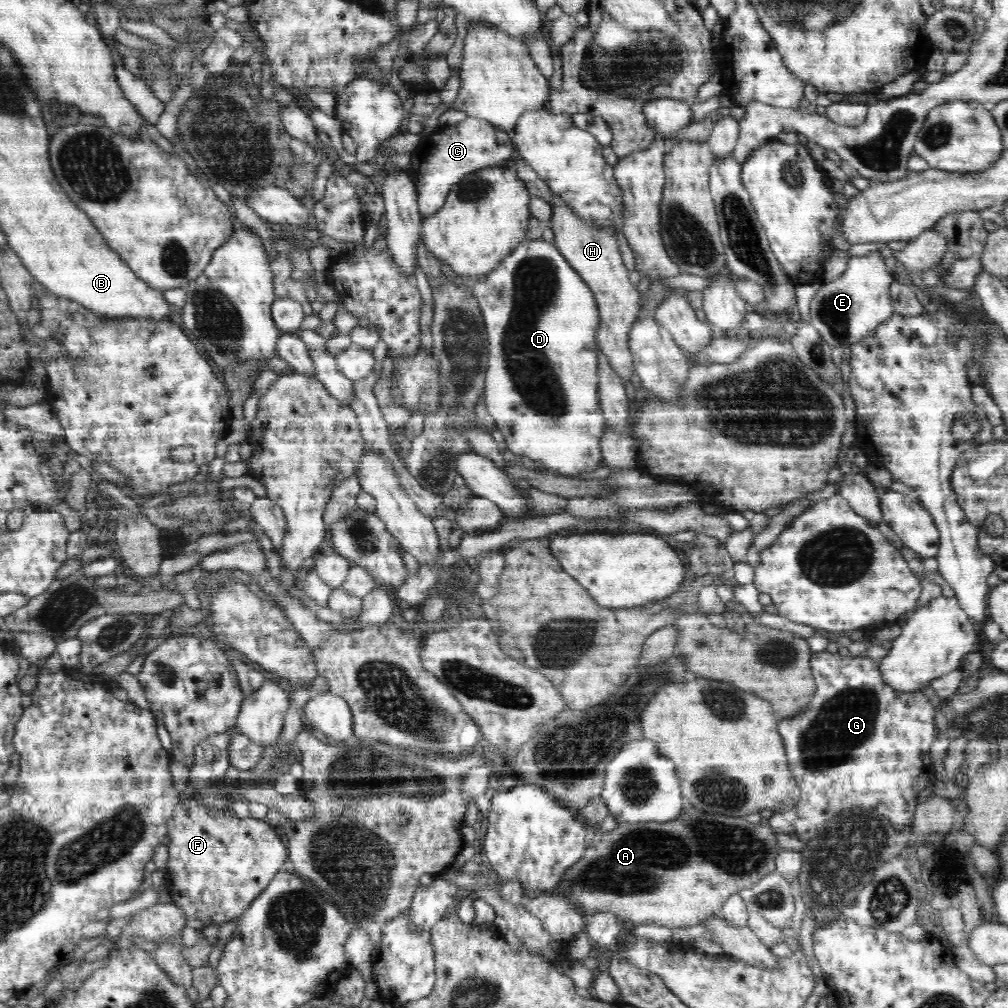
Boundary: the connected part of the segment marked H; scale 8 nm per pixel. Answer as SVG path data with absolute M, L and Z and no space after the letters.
M560 196L552 199L550 203L553 213L549 223L556 237L555 246L595 296L600 319L596 335L597 348L608 357L612 369L626 384L630 382L634 371L632 353L628 346L629 332L632 323L643 315L639 307L640 292L635 275L624 265L618 240L613 234L604 227L582 221Z

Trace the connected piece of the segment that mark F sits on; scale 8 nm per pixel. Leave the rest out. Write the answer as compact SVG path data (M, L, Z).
M184 799L177 804L176 810L172 815L172 818L167 822L168 839L166 845L169 850L169 860L166 864L166 878L169 884L169 892L171 893L172 901L174 905L180 907L186 912L187 920L200 920L203 926L222 926L226 922L234 922L237 918L243 915L243 912L250 906L250 903L265 889L275 874L281 872L283 864L289 860L289 854L286 851L284 842L278 836L278 833L274 831L274 828L265 820L256 819L253 817L239 818L232 814L229 809L216 810L206 805L202 805L200 801L196 799Z

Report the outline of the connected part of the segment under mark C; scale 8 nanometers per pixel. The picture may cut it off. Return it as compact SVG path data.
M467 117L459 124L439 127L423 137L412 152L412 165L408 171L417 190L421 219L435 214L444 204L453 184L469 173L488 168L506 168L509 160L516 158L511 133L494 127L486 120Z

